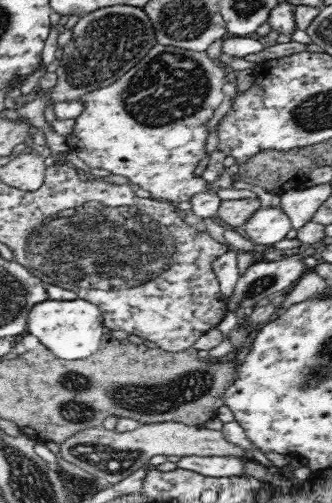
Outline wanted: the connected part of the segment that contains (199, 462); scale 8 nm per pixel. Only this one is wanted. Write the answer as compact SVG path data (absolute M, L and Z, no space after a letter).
M187 455L181 457L178 468L186 469L209 477L227 477L229 475L245 475L243 463L245 459L235 456L201 456Z

